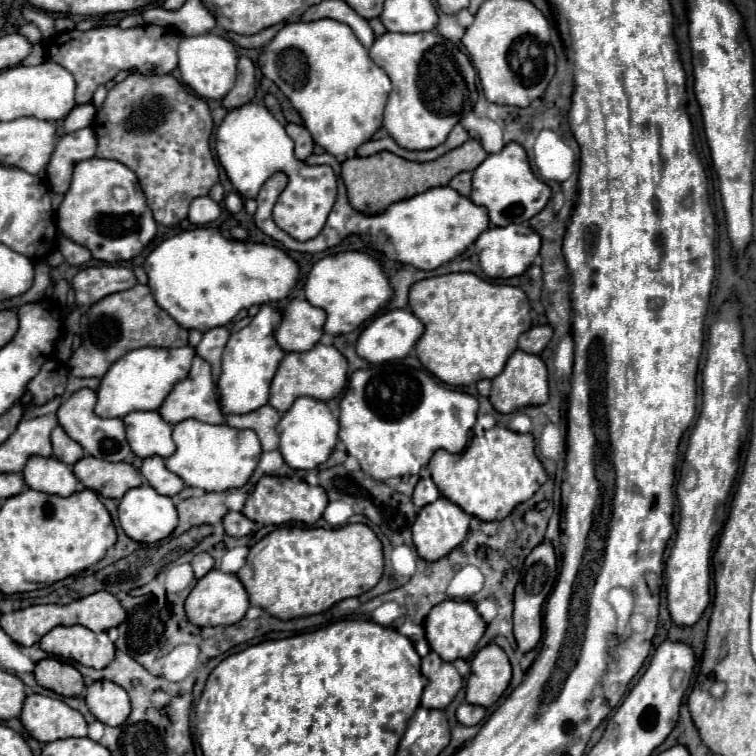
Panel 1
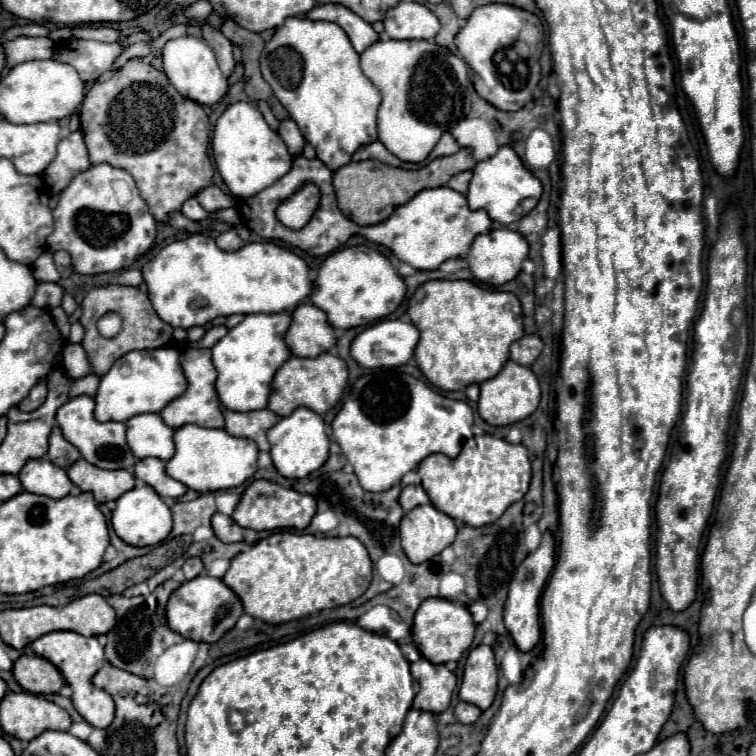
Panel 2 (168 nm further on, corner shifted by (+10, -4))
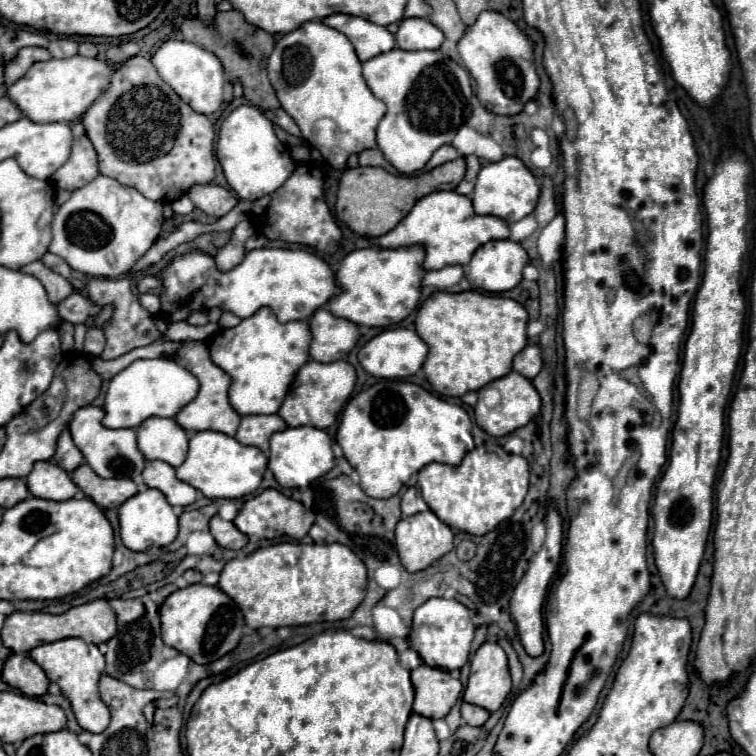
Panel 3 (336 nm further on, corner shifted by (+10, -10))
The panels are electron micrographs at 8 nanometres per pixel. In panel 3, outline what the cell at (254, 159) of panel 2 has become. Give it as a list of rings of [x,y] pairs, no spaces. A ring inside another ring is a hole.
[[[242,105],[224,119],[218,135],[216,155],[224,169],[226,181],[230,183],[234,193],[240,199],[250,201],[270,195],[272,191],[282,187],[284,181],[296,169],[296,163],[290,157],[288,147],[278,141],[274,125],[264,117],[264,113],[258,107],[252,105]]]

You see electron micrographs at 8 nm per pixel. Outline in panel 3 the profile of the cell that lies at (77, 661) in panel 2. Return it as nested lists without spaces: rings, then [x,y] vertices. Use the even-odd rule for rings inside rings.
[[[62,639],[54,643],[40,645],[30,651],[30,657],[44,669],[48,679],[56,683],[62,693],[70,699],[73,713],[78,719],[78,725],[90,733],[100,733],[110,723],[109,708],[102,703],[98,691],[100,675],[104,673],[105,657],[98,651],[94,643],[86,643],[82,639]]]

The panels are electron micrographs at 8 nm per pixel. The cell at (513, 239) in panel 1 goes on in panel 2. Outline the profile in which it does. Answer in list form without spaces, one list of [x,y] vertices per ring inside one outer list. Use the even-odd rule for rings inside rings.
[[[496,227],[496,229],[482,233],[474,239],[474,243],[472,243],[472,247],[466,255],[466,261],[468,261],[472,275],[478,281],[482,281],[486,285],[502,285],[502,283],[512,281],[520,273],[522,261],[526,257],[528,257],[526,239],[518,231],[512,231],[512,229],[506,229],[506,227]]]

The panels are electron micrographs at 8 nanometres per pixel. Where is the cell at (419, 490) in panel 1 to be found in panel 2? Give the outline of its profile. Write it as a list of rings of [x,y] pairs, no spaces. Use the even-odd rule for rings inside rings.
[[[408,485],[408,487],[402,489],[400,505],[402,505],[404,511],[410,511],[410,509],[414,509],[414,507],[418,507],[418,505],[428,503],[428,501],[430,501],[430,499],[428,499],[426,491],[422,489],[422,485]]]

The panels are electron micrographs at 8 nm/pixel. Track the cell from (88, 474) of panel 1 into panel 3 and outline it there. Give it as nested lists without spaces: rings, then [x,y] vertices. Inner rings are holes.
[[[86,463],[72,471],[70,477],[86,493],[86,497],[104,509],[120,507],[126,499],[138,493],[138,487],[132,479],[102,479]]]

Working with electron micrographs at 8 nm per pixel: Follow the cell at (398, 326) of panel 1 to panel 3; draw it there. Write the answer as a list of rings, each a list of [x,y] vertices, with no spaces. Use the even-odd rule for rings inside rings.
[[[386,329],[374,339],[370,339],[360,351],[358,351],[358,361],[360,365],[374,377],[380,379],[404,379],[420,371],[428,355],[428,345],[418,337],[416,331],[412,329]]]

